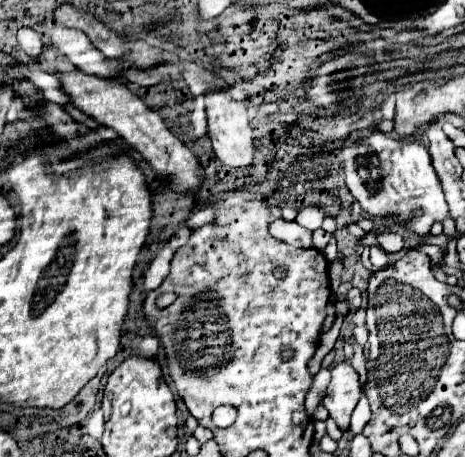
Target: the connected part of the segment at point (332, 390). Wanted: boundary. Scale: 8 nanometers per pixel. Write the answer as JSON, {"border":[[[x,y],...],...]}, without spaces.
{"border":[[[349,362],[333,364],[331,382],[327,386],[323,404],[329,410],[329,416],[337,422],[341,430],[349,428],[349,418],[359,398],[361,398],[361,384],[353,366]]]}

